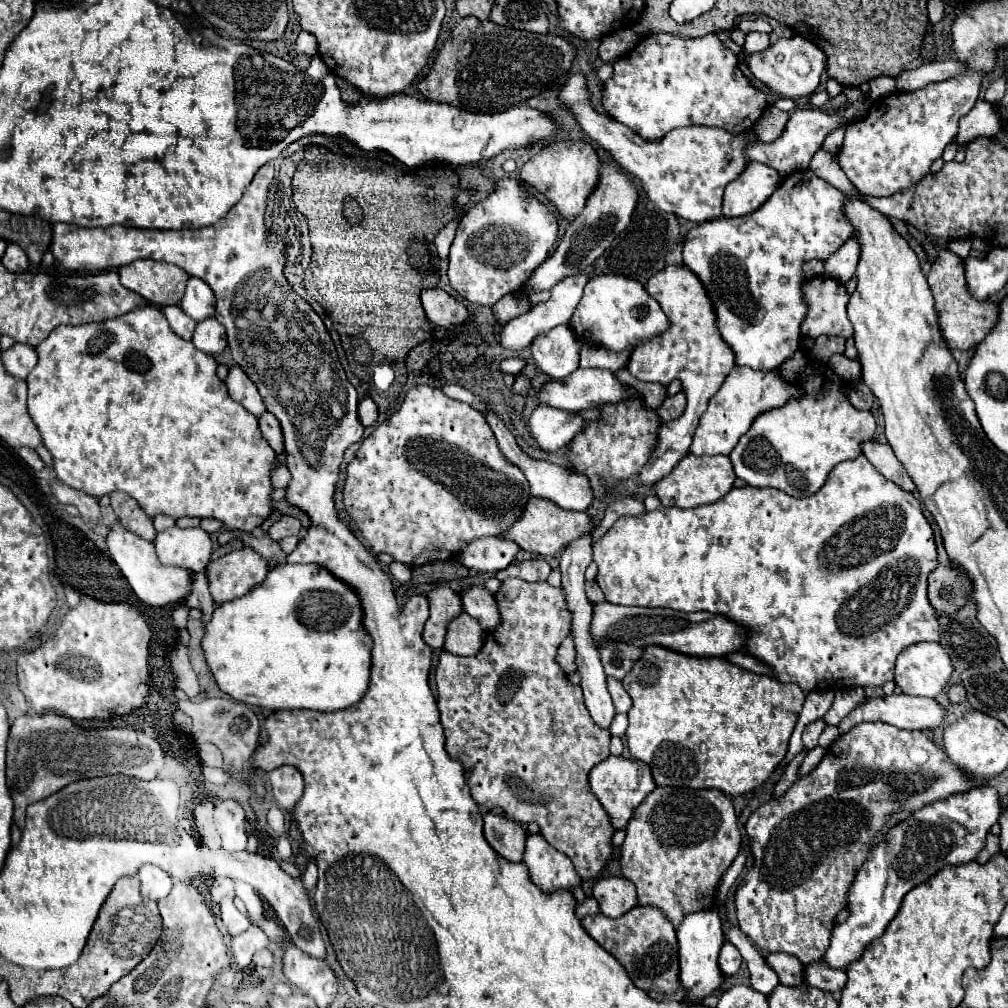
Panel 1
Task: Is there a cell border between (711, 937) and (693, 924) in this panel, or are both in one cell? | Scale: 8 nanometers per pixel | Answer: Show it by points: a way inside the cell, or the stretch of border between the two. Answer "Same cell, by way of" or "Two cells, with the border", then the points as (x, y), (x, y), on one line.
Same cell, by way of (702, 933)

